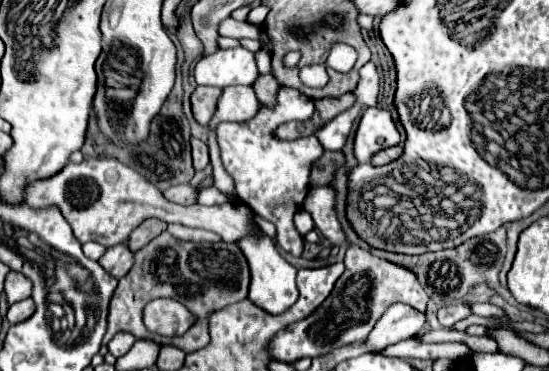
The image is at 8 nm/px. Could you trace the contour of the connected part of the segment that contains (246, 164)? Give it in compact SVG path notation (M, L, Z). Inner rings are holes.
M266 104L246 122L218 124L218 144L222 150L222 164L236 182L236 192L254 214L270 220L276 226L278 244L292 256L302 256L302 236L294 230L292 216L302 208L310 186L310 160L294 154L294 142L278 142L274 130L288 122L290 114L278 114Z

